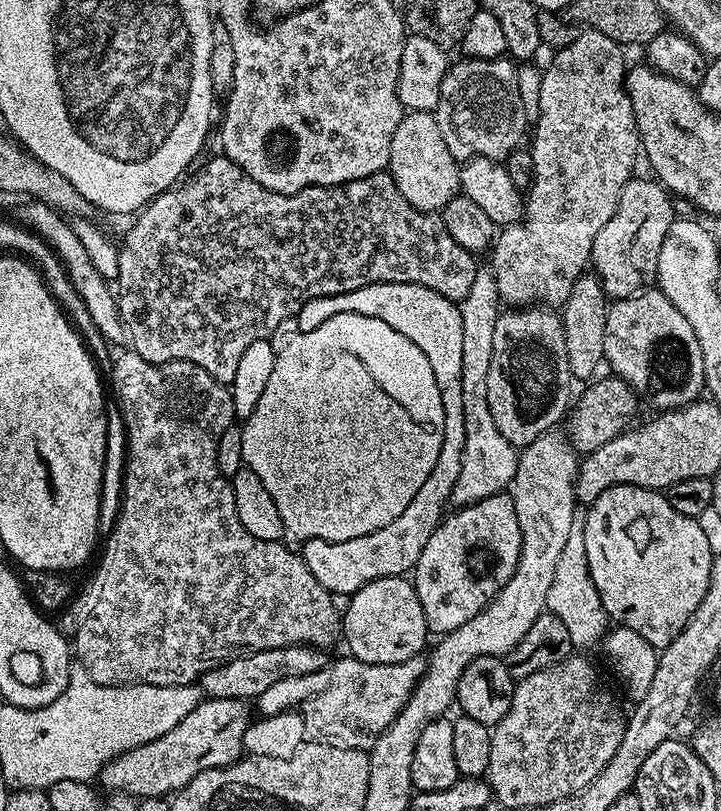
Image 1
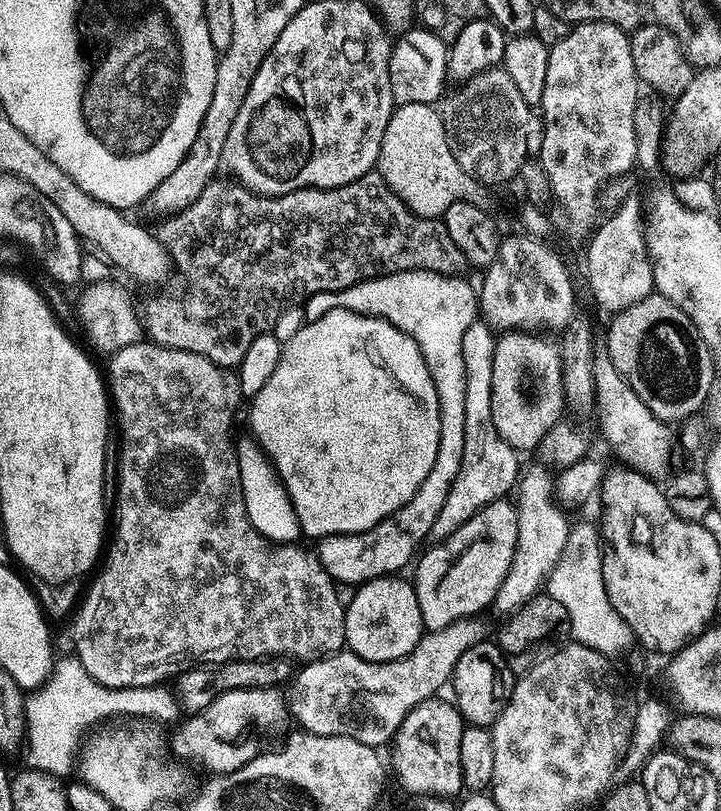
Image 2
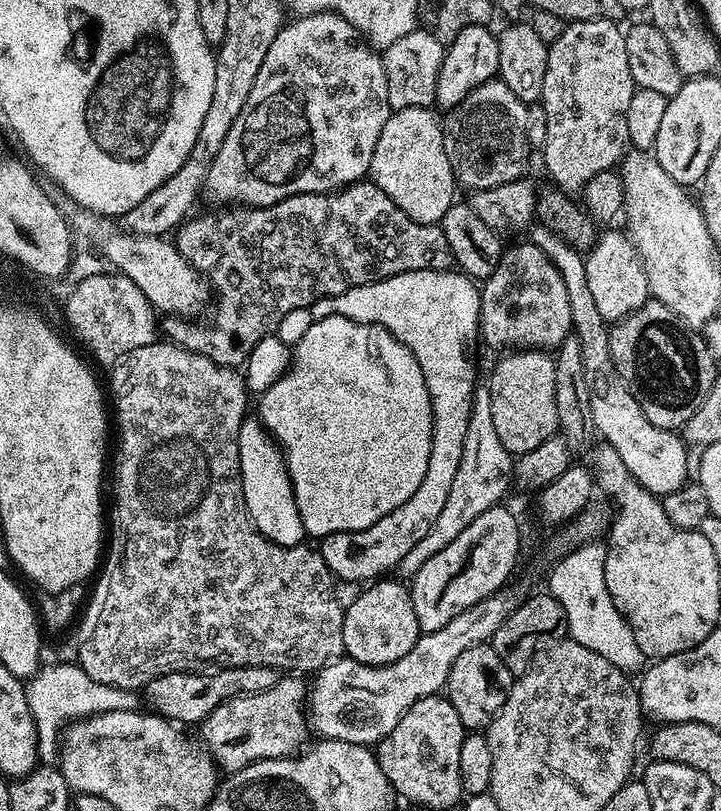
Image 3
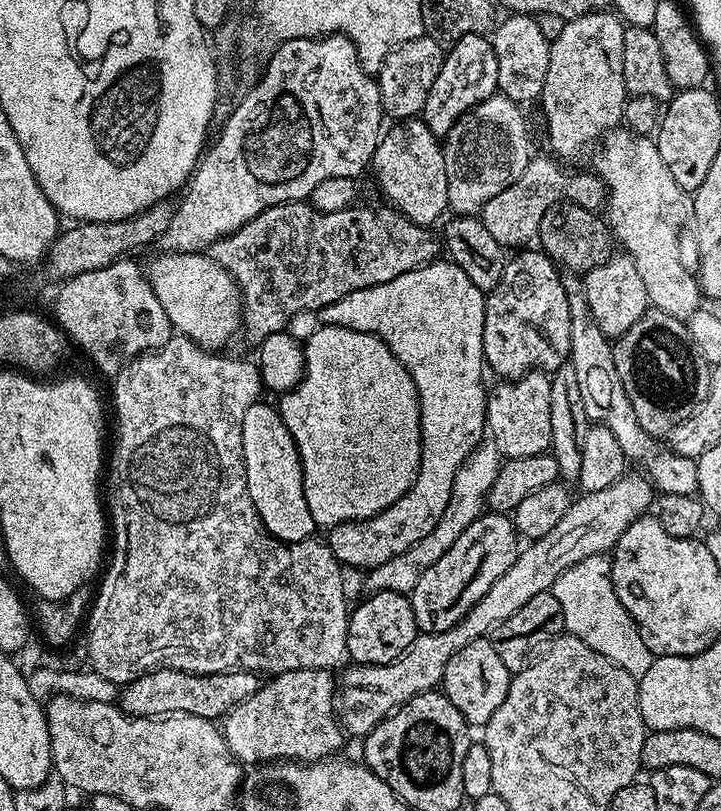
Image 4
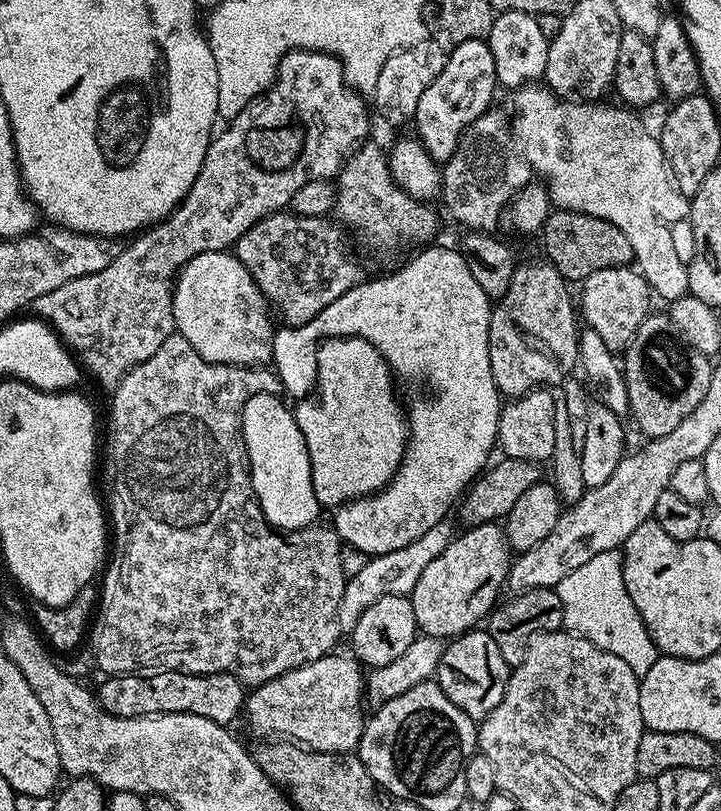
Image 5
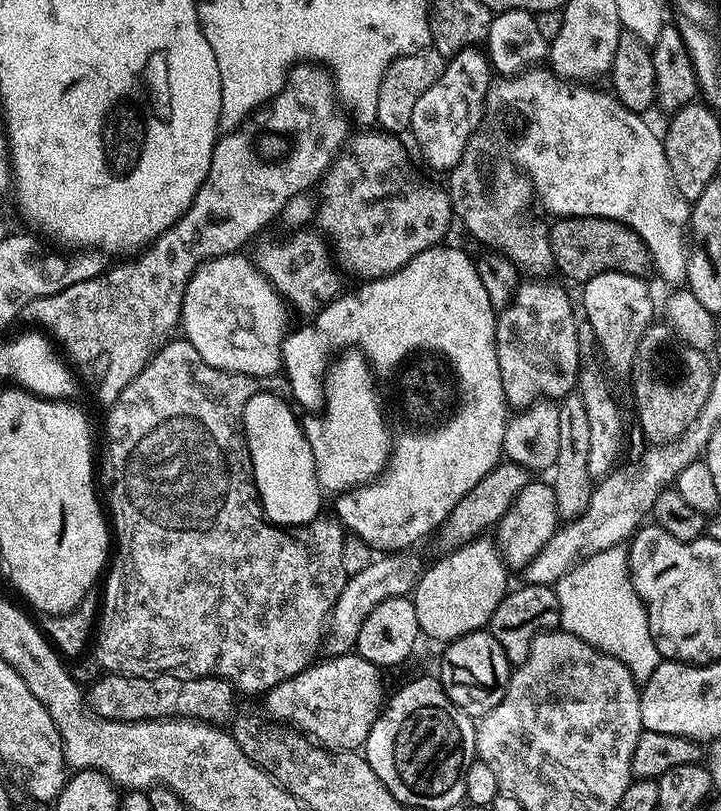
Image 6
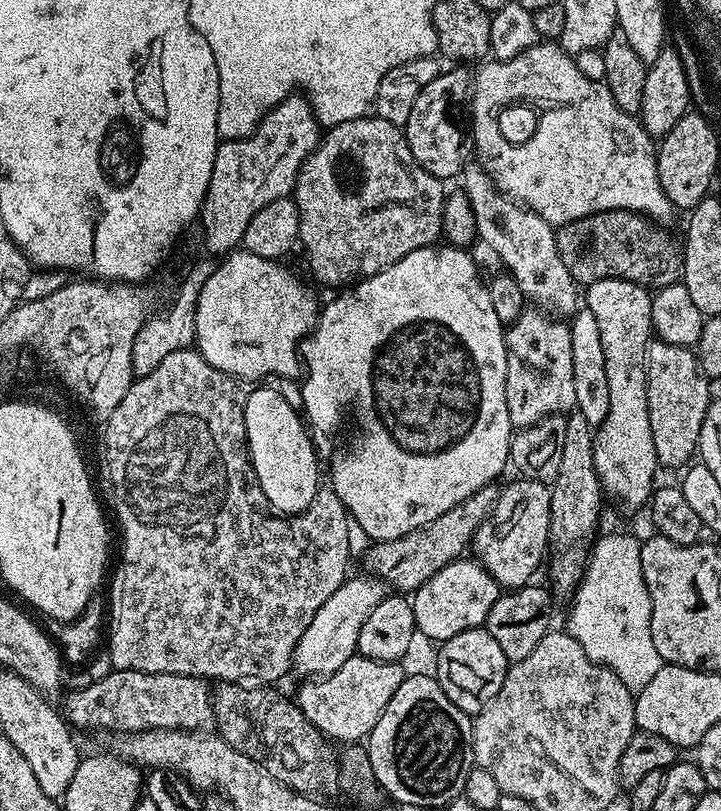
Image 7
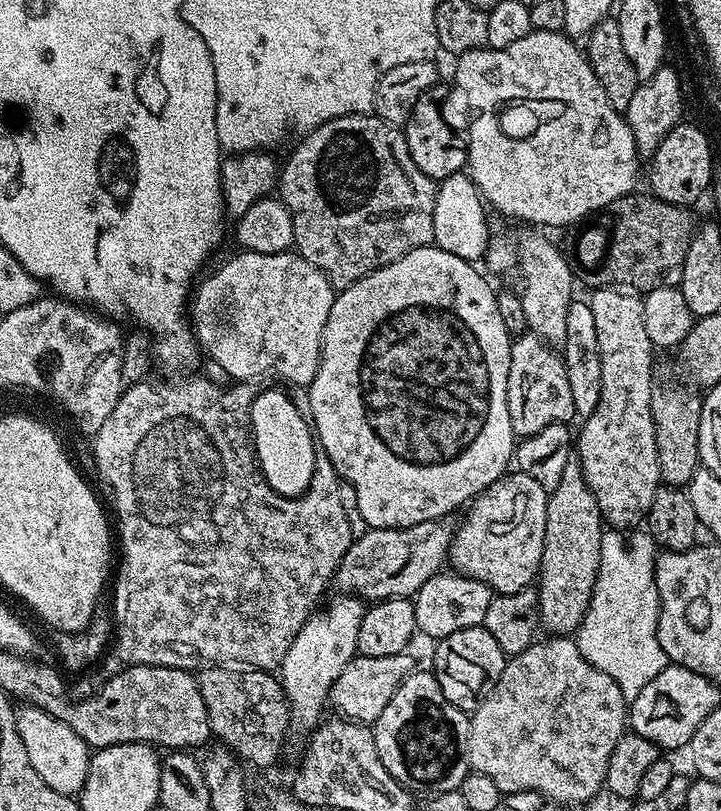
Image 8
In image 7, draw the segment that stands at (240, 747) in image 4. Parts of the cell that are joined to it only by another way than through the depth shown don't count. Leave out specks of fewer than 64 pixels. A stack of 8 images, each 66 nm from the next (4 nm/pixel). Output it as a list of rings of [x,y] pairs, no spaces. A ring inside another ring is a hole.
[[[357,654],[342,662],[338,670],[317,679],[320,680],[317,684],[304,682],[294,693],[294,699],[305,718],[329,741],[360,742],[372,733],[378,718],[382,718],[382,710],[386,710],[386,702],[390,702],[390,698],[394,698],[394,690],[402,686],[406,675],[402,665]]]

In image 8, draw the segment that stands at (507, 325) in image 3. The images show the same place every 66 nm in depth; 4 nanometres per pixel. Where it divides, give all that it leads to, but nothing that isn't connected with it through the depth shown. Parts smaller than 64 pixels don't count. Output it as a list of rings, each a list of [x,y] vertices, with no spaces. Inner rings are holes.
[[[531,330],[525,332],[523,336],[515,337],[512,341],[508,375],[508,409],[512,435],[516,438],[533,436],[538,434],[538,430],[546,430],[546,426],[551,424],[568,424],[577,419],[574,398],[570,394],[570,378],[566,378],[563,355]]]

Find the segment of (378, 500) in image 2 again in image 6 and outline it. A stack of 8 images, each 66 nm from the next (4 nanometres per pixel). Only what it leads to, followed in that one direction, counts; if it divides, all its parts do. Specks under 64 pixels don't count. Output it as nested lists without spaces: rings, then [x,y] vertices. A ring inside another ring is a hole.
[[[358,350],[343,351],[324,378],[324,407],[317,420],[304,420],[303,428],[313,451],[317,482],[325,493],[339,494],[367,483],[384,470],[390,451],[390,428],[384,425],[376,401],[377,383]]]

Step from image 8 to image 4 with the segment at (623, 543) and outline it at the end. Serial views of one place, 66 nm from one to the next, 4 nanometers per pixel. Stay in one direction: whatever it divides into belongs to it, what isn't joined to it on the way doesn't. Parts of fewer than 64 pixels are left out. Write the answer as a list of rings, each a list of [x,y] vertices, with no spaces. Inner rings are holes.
[[[607,555],[582,558],[582,562],[567,568],[553,582],[550,590],[562,606],[564,632],[567,635],[582,638],[590,650],[598,650],[598,654],[610,658],[610,662],[626,670],[626,674],[639,678],[650,670],[654,657],[646,642],[642,642],[642,634],[634,618],[630,618],[626,606],[618,602],[612,581],[612,561]]]

